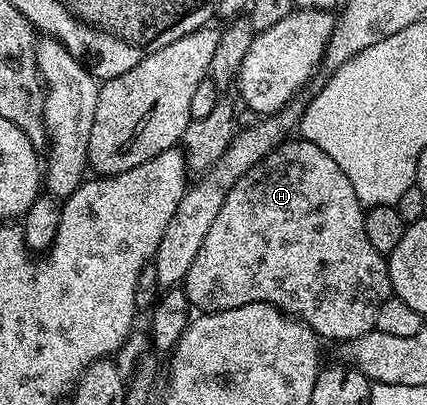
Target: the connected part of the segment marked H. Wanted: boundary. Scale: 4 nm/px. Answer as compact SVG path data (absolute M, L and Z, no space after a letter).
M287 140L281 146L276 147L272 153L251 168L244 172L236 180L236 184L228 192L224 204L220 204L220 212L216 220L212 220L212 228L208 228L208 236L204 236L204 244L200 244L200 252L196 252L196 260L192 260L192 268L188 268L184 279L184 289L191 307L198 312L213 312L215 310L227 310L228 308L240 308L244 304L256 304L257 302L267 302L272 304L284 314L289 314L295 318L306 322L314 329L314 333L319 339L331 338L335 344L341 344L364 336L369 330L374 329L376 324L376 312L380 312L380 304L392 296L390 288L390 268L387 259L376 248L372 248L372 243L368 241L368 235L364 232L364 220L366 215L360 200L356 196L356 188L352 188L352 180L344 176L344 171L328 152L320 152L316 144L305 140Z

